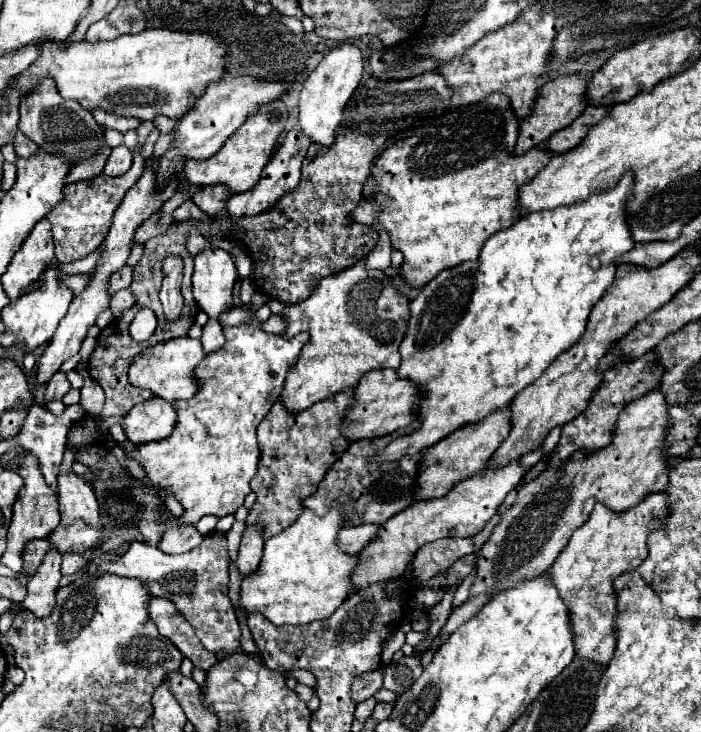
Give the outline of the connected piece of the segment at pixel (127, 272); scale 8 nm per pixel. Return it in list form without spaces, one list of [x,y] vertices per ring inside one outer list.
[[[123,266],[123,270],[117,270],[111,276],[111,284],[109,284],[111,294],[119,292],[121,288],[129,288],[131,286],[131,280],[133,280],[133,266]]]

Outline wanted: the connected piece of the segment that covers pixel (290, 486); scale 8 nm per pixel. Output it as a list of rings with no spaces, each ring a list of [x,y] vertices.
[[[337,394],[309,406],[307,410],[301,410],[299,414],[289,414],[283,408],[283,400],[275,400],[273,408],[259,424],[257,438],[261,460],[259,472],[251,480],[251,490],[257,494],[257,502],[249,510],[247,524],[261,526],[263,540],[283,532],[299,518],[299,514],[305,510],[303,500],[315,494],[327,470],[349,448],[351,442],[343,438],[341,426],[353,400],[353,394]]]

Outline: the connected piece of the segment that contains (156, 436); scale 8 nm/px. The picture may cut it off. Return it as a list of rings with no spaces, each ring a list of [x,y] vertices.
[[[163,398],[145,400],[125,416],[123,430],[133,444],[147,444],[167,438],[177,422],[177,412],[171,402]]]

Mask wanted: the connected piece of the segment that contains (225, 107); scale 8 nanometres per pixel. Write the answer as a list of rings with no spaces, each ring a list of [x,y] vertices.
[[[225,74],[221,80],[211,82],[203,96],[197,100],[195,108],[185,114],[179,122],[179,126],[175,128],[177,136],[175,136],[175,144],[173,148],[167,152],[167,156],[163,158],[163,162],[159,164],[159,178],[167,178],[169,174],[179,174],[183,170],[183,164],[187,158],[197,158],[197,160],[205,160],[211,158],[221,146],[223,142],[245,122],[245,118],[249,118],[251,114],[259,112],[261,106],[271,104],[273,100],[281,98],[283,92],[287,92],[287,88],[291,88],[293,82],[275,82],[275,80],[261,80],[249,74]]]

